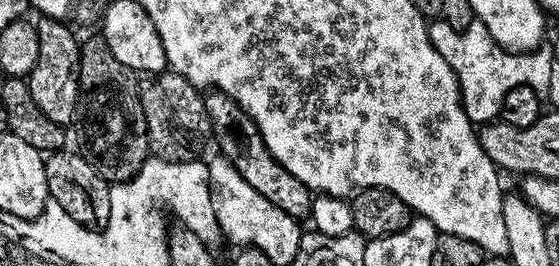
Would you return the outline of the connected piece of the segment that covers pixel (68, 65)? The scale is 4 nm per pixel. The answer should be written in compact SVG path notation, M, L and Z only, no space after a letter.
M40 18L35 23L37 29L37 42L40 43L39 52L37 53L37 65L33 65L33 69L25 76L29 85L29 93L33 93L33 101L37 101L37 105L41 108L41 113L45 113L45 117L49 117L49 121L57 121L58 123L70 124L70 119L74 120L77 115L79 105L79 45L80 40L75 39L75 35L66 27L66 22L60 19Z

